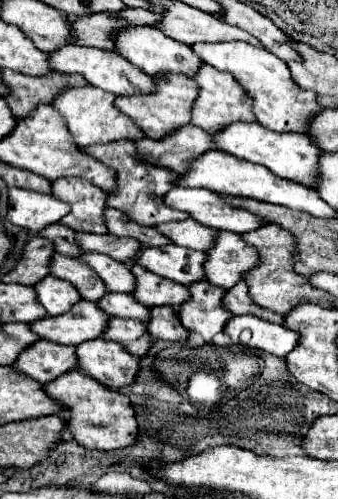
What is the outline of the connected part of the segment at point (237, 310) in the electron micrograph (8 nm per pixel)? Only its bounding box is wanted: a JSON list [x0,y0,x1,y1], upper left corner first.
[221,281,283,323]

